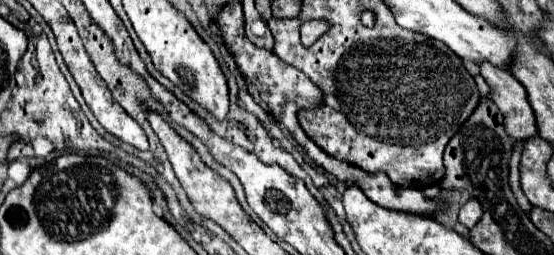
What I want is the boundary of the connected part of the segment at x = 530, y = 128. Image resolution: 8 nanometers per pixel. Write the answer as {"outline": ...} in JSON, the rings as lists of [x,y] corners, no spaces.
{"outline":[[[491,63],[481,65],[481,75],[491,87],[491,99],[505,117],[507,135],[523,141],[537,135],[535,113],[529,105],[525,87],[505,69],[493,67]]]}

